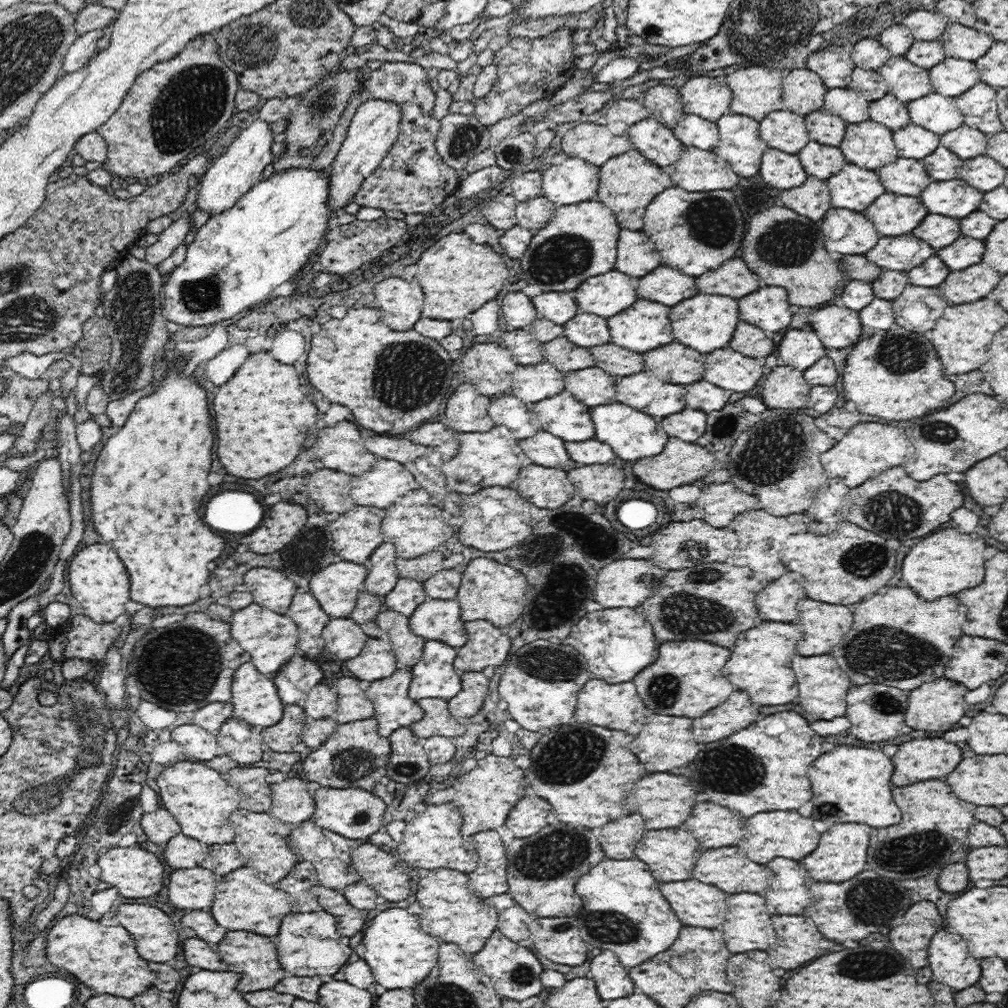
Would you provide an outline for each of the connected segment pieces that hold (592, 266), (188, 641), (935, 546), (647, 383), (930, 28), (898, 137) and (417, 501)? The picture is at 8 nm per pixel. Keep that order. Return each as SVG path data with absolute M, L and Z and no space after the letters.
M598 200L557 206L550 222L534 233L526 252L519 258L524 280L530 286L538 286L540 292L570 292L584 280L614 270L620 232L616 220L613 210Z
M190 612L186 614L186 618L182 622L176 622L176 624L170 624L166 628L160 628L156 630L158 632L158 638L150 640L146 646L144 646L144 654L140 656L140 672L138 672L138 688L140 688L140 698L148 700L148 702L154 702L158 704L160 708L166 708L166 710L174 710L174 712L196 712L200 710L206 704L211 702L228 702L231 700L231 684L233 681L233 674L236 669L242 664L250 662L250 655L232 638L230 623L222 622L219 620L214 620L210 618L207 614L202 614L202 612Z
M956 528L940 530L910 548L902 564L902 580L924 600L936 600L974 588L984 580L984 548L986 544L982 540L960 534Z
M638 372L613 379L618 388L617 402L658 418L684 410L684 388L662 382L654 372Z
M925 10L910 11L901 22L907 26L915 40L937 41L945 28L951 23L948 17L940 13Z
M910 123L893 132L893 141L898 149L898 157L922 160L940 145L941 135L927 128Z
M414 490L409 494L397 499L395 504L385 508L386 518L384 518L381 530L386 534L386 541L395 545L396 556L404 559L418 558L420 555L430 553L431 551L440 548L448 539L450 539L455 532L450 530L445 512L437 506L428 504L426 492L424 490Z

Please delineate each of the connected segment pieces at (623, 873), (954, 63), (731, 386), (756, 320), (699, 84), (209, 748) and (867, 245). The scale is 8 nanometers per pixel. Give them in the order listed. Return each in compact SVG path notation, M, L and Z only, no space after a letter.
M612 860L599 862L586 876L582 876L576 884L576 892L584 902L584 910L578 915L579 932L582 940L594 948L610 948L610 952L618 952L618 960L628 970L651 960L668 950L674 940L678 940L683 924L662 896L658 881L652 876L649 866L642 860Z
M946 57L928 71L933 92L947 97L960 96L981 83L978 67L969 60Z
M719 348L706 356L704 380L732 392L748 392L762 378L762 366L755 359L732 348Z
M766 286L738 300L740 320L758 326L769 335L784 330L791 322L788 294L780 286Z
M708 73L691 75L679 94L686 114L696 114L717 123L722 116L730 113L732 91Z
M182 724L176 727L171 734L171 740L182 745L182 752L192 761L202 762L212 760L218 750L216 733L193 724Z
M831 207L820 222L824 246L828 252L866 255L878 242L878 231L860 212Z

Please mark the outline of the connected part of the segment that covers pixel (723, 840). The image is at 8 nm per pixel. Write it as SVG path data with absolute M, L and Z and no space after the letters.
M712 802L696 804L690 818L684 822L684 829L694 834L704 850L739 845L746 832L742 816Z

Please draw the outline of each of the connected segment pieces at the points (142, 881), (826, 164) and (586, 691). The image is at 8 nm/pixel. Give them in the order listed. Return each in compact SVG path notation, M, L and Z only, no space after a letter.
M143 846L109 848L98 857L100 878L102 882L117 888L125 898L146 898L150 894L158 894L164 888L163 859L158 858Z
M810 141L797 155L806 174L820 180L828 180L849 163L840 147L814 141Z
M592 678L578 693L577 702L578 708L574 716L577 722L590 723L612 730L624 730L628 734L638 734L644 726L642 722L638 722L638 718L646 716L646 706L642 704L642 699L633 681L610 684L604 680Z

